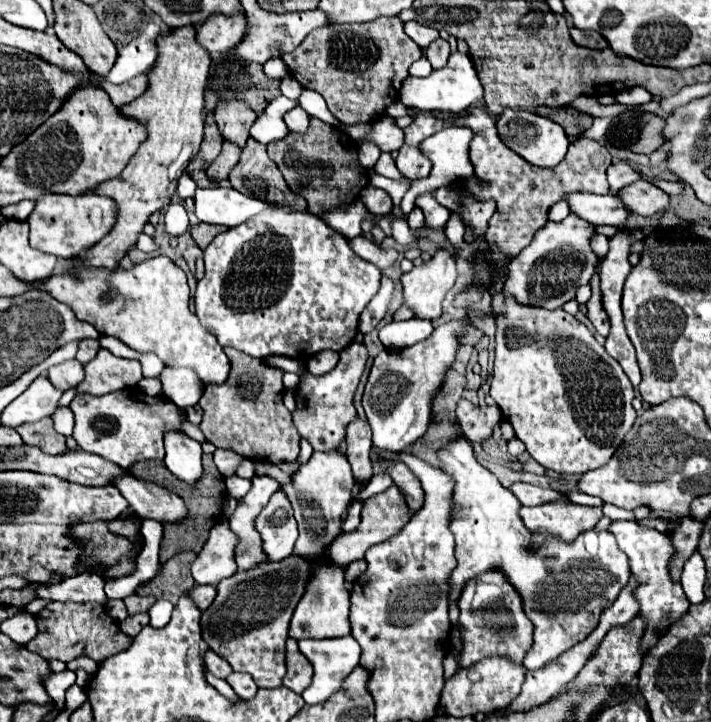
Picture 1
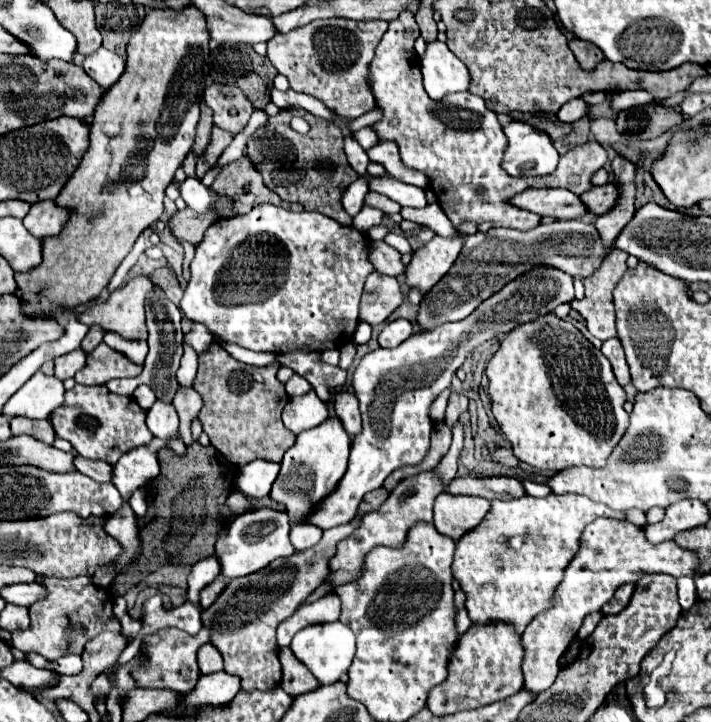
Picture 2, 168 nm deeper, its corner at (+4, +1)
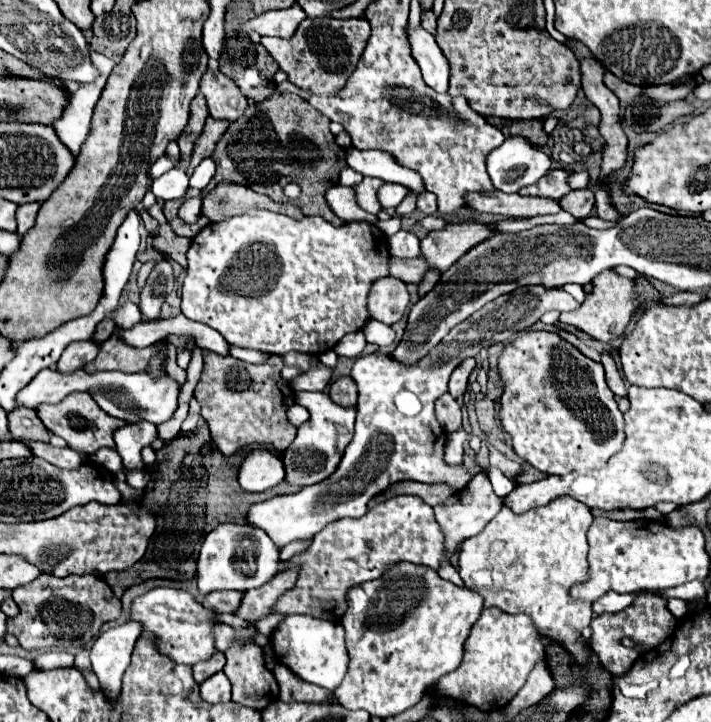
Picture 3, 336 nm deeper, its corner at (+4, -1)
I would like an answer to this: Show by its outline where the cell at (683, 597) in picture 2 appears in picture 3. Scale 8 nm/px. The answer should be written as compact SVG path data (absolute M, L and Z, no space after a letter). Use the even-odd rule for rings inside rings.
M670 598L670 600L668 600L668 610L670 610L676 618L684 618L684 616L688 614L690 606L688 606L688 602L686 602L686 600L680 600L680 598Z

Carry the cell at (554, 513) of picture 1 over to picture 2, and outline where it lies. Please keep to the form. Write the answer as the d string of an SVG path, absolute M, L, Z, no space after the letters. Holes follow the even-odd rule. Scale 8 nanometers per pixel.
M548 494L544 498L522 496L518 500L508 500L508 502L494 500L484 522L456 542L452 574L454 578L458 578L460 588L466 592L466 610L470 620L478 624L488 624L496 620L510 622L516 626L516 632L522 634L536 614L552 608L554 590L560 584L566 566L580 548L580 538L584 528L600 516L626 520L624 512L610 510L604 504L592 502L590 498L576 494L562 494L562 496Z

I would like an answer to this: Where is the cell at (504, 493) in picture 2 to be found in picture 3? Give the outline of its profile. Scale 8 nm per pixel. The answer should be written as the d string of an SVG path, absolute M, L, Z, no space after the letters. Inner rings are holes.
M398 482L394 486L390 486L386 492L382 492L378 498L370 500L370 508L392 498L392 496L400 496L400 494L414 494L420 496L424 502L428 502L430 506L436 506L440 502L444 502L448 496L456 494L454 488L450 488L448 484L420 484L420 482Z

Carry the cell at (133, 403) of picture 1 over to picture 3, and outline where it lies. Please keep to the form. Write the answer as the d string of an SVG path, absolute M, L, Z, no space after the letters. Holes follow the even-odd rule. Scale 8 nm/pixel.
M72 392L68 394L62 402L58 404L46 404L46 406L38 406L38 416L40 420L44 422L44 426L64 438L68 442L68 446L80 454L96 454L100 448L112 448L116 450L116 442L114 442L114 432L122 426L126 426L128 422L126 420L120 420L120 418L114 418L110 414L106 414L98 404L96 400L86 394L86 392Z

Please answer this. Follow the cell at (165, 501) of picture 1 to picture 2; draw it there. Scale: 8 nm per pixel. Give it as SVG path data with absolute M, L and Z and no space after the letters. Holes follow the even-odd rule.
M84 456L74 458L74 466L84 476L90 476L96 482L110 482L112 480L112 466L102 460L86 460Z

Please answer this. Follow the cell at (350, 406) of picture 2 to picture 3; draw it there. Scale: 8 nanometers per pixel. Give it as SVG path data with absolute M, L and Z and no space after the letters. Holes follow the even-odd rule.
M342 376L342 378L334 380L330 390L328 390L328 396L330 396L332 402L336 402L340 406L354 408L356 406L356 396L358 396L354 380L350 376Z

